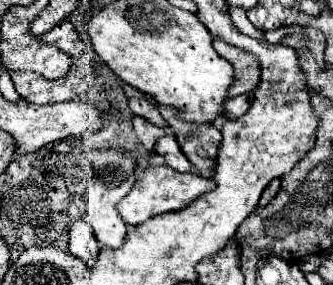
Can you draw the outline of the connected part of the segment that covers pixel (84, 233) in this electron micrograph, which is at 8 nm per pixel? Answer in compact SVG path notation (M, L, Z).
M79 217L69 225L69 251L77 257L81 257L91 269L95 267L95 261L99 257L99 243L93 235L91 225Z

